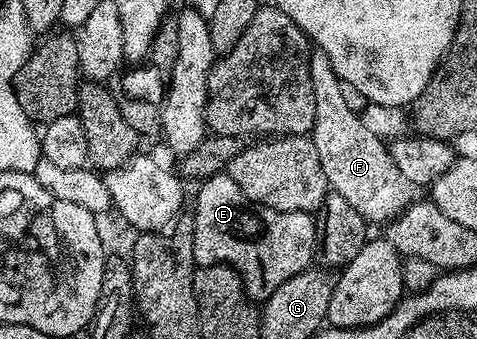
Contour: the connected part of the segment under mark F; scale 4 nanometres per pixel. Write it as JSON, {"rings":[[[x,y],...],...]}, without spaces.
{"rings":[[[311,50],[310,72],[312,93],[316,93],[316,121],[312,138],[316,153],[320,153],[320,165],[324,165],[326,180],[330,182],[330,191],[344,197],[356,213],[366,218],[367,224],[389,224],[419,198],[419,184],[408,181],[408,177],[400,173],[389,146],[364,126],[357,110],[350,108],[353,106],[351,100],[344,97],[343,82],[324,52]]]}

